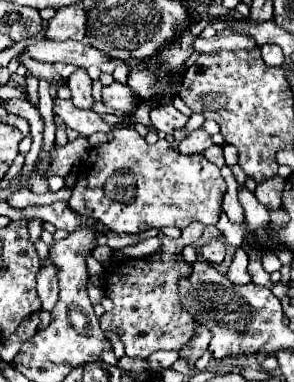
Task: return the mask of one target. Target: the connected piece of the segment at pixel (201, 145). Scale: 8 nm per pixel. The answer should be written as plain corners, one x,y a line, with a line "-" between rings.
198,129
198,131
194,131
192,135
182,137
180,143
178,143
178,149
180,149
180,153
194,155
194,153
206,151
210,145
212,145
212,137
210,137
204,129

